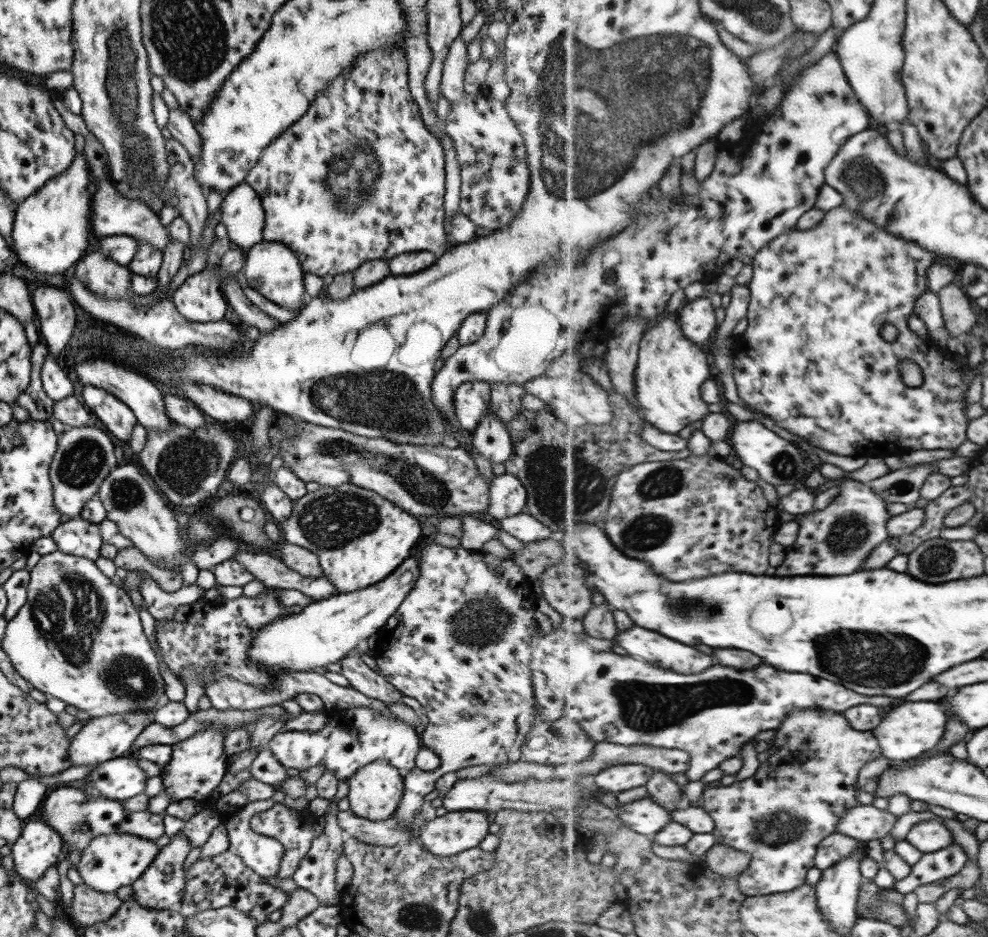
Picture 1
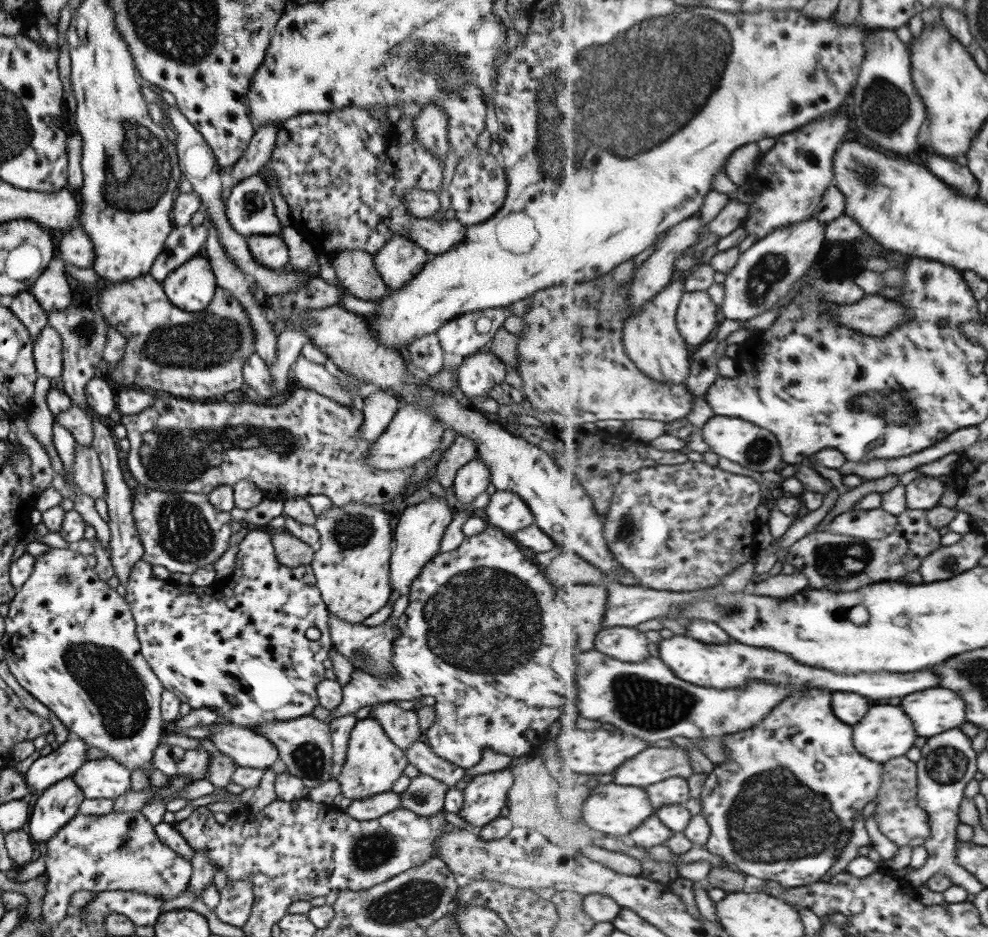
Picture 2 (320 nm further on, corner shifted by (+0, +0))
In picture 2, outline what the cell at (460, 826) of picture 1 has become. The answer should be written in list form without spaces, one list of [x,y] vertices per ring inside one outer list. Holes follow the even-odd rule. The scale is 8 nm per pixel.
[[[509,768],[473,776],[462,789],[462,809],[457,815],[473,828],[485,826],[507,805],[507,790],[512,782]]]

